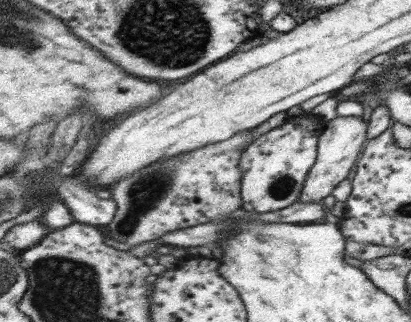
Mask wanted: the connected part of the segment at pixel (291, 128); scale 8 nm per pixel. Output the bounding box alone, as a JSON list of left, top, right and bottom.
[242,115,326,213]

